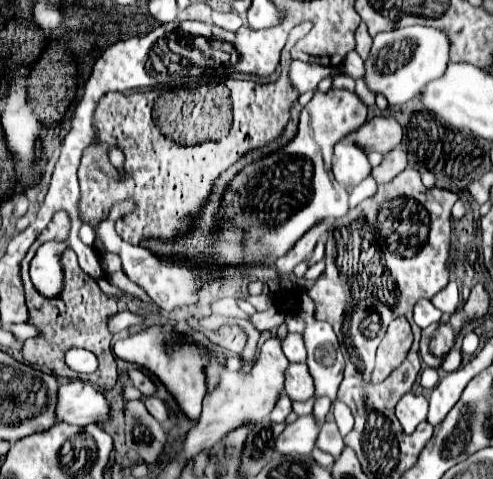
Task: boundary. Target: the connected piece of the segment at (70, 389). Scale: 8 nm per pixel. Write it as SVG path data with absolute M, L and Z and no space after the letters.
M73 380L61 386L57 396L57 416L61 422L75 426L103 424L111 418L105 394L91 382Z

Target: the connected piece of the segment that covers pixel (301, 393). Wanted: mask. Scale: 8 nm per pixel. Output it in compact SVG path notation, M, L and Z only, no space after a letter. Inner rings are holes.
M291 364L285 370L285 394L293 402L303 402L303 400L313 398L315 386L313 386L313 378L307 370L307 364Z

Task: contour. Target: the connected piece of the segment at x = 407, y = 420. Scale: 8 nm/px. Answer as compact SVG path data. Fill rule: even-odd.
M407 392L397 404L397 418L407 434L411 434L419 422L427 420L427 412L429 412L429 400L413 392Z

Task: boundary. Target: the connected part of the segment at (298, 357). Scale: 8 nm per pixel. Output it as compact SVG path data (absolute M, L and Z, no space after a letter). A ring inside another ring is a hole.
M287 334L287 338L281 344L283 344L285 356L291 362L305 362L307 360L307 350L305 350L301 334Z

